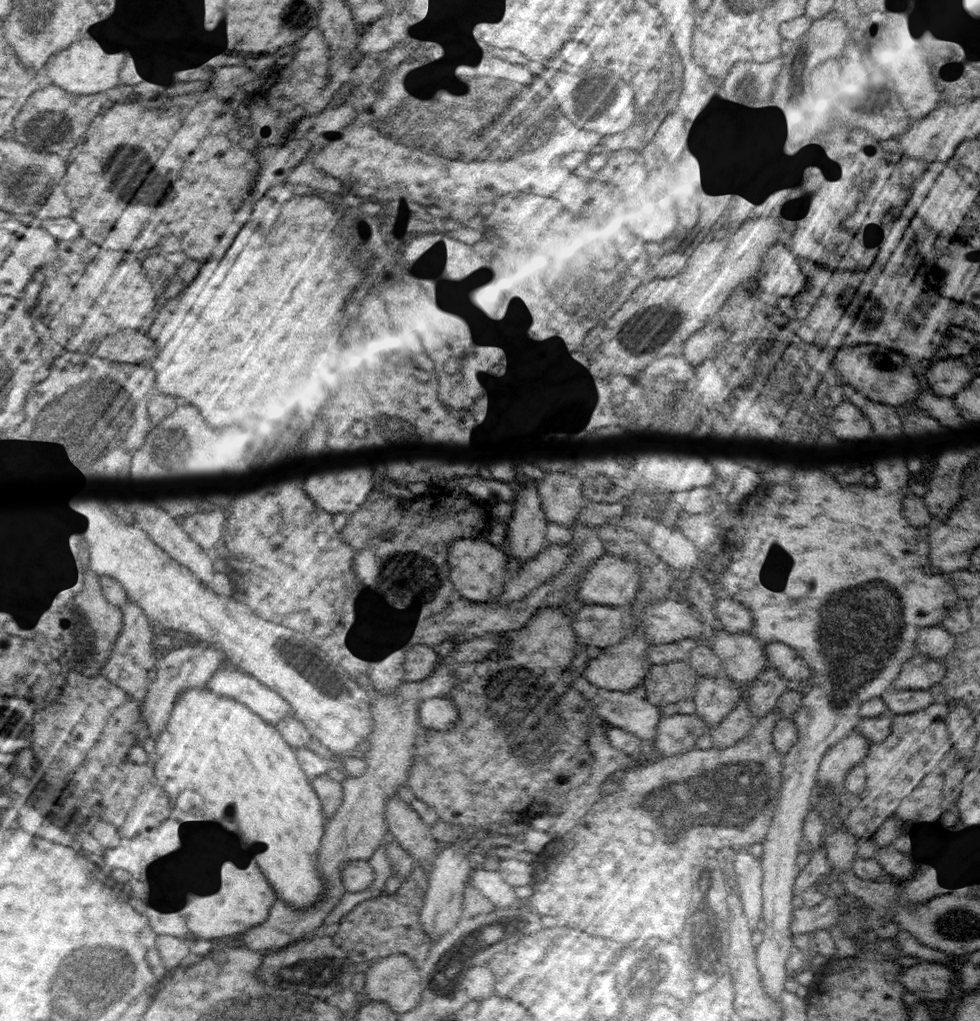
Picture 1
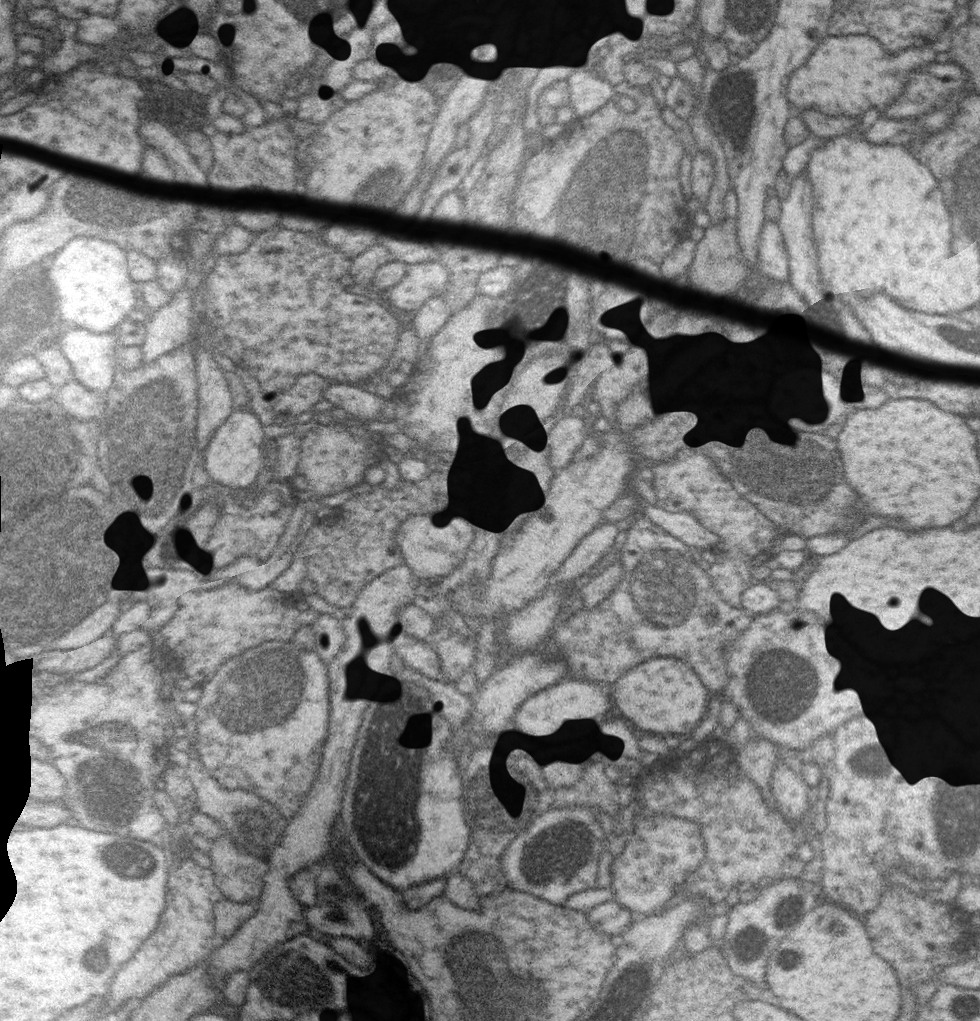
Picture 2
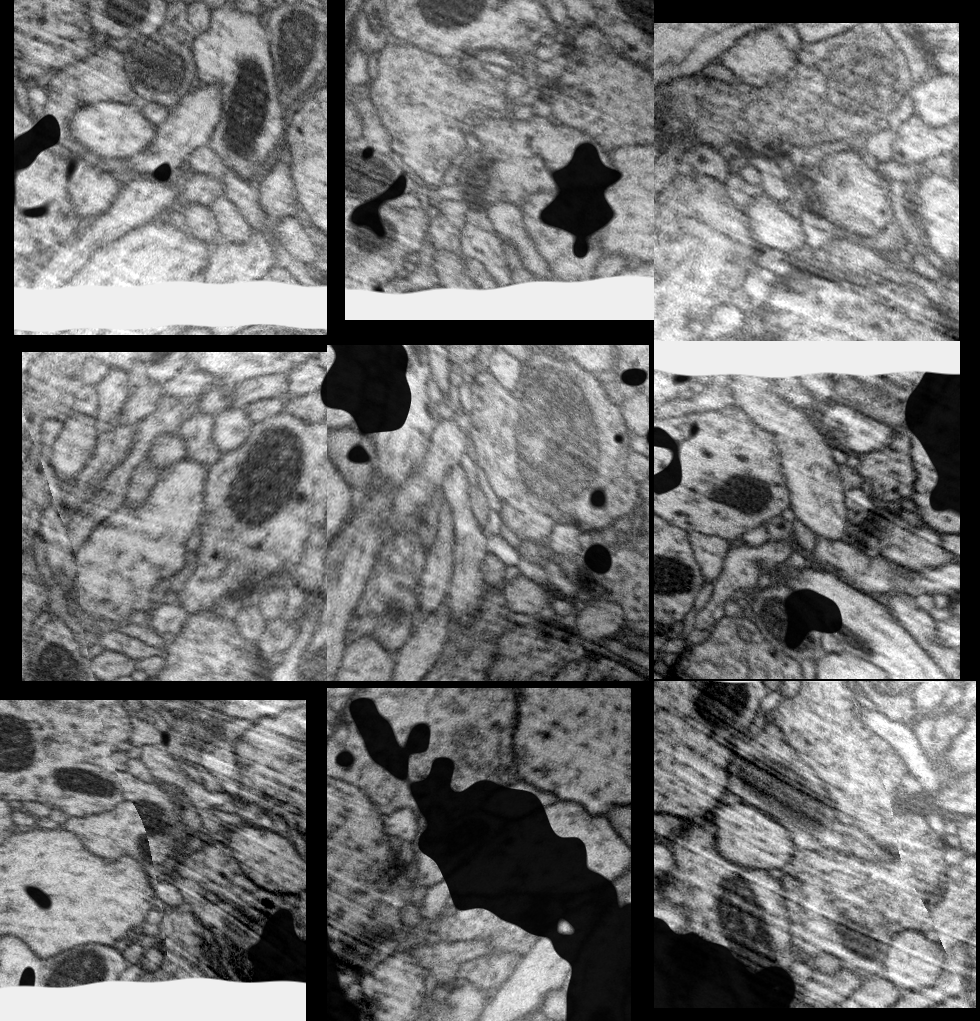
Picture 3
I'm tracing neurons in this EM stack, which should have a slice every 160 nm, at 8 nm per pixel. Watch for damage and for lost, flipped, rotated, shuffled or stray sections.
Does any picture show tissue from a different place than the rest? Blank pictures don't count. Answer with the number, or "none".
none

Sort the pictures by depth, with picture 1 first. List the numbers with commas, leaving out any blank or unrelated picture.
1, 3, 2

